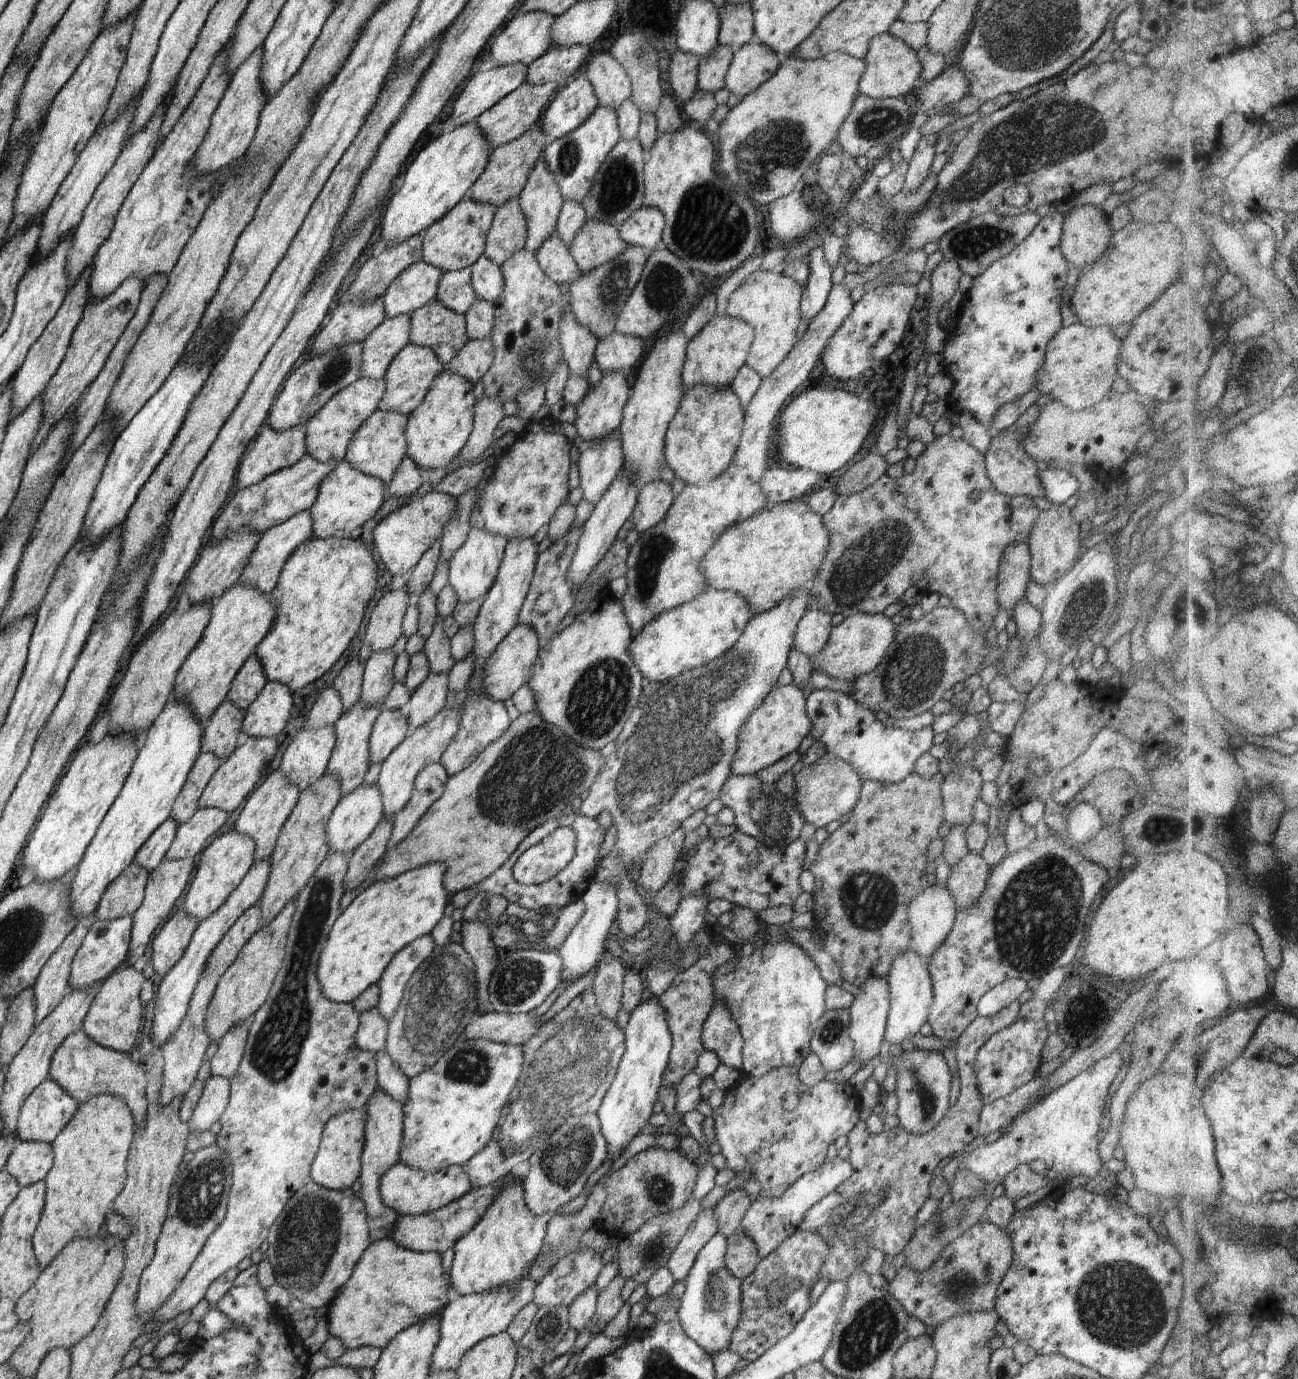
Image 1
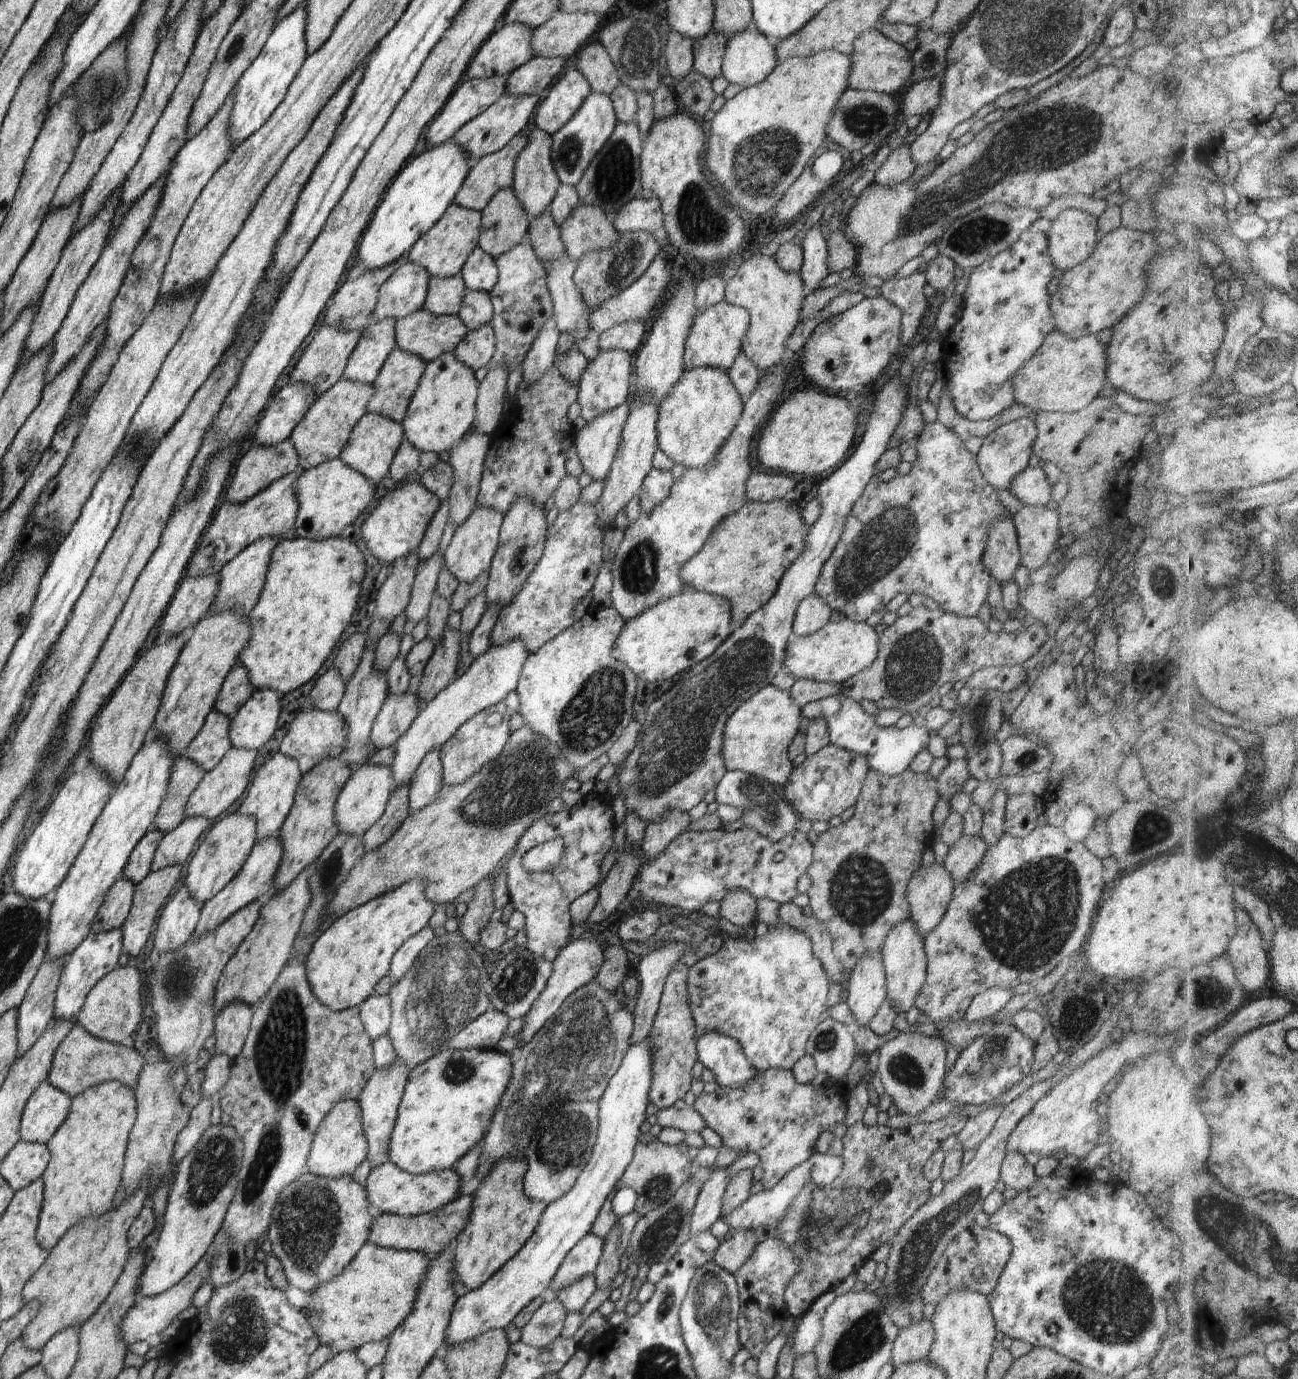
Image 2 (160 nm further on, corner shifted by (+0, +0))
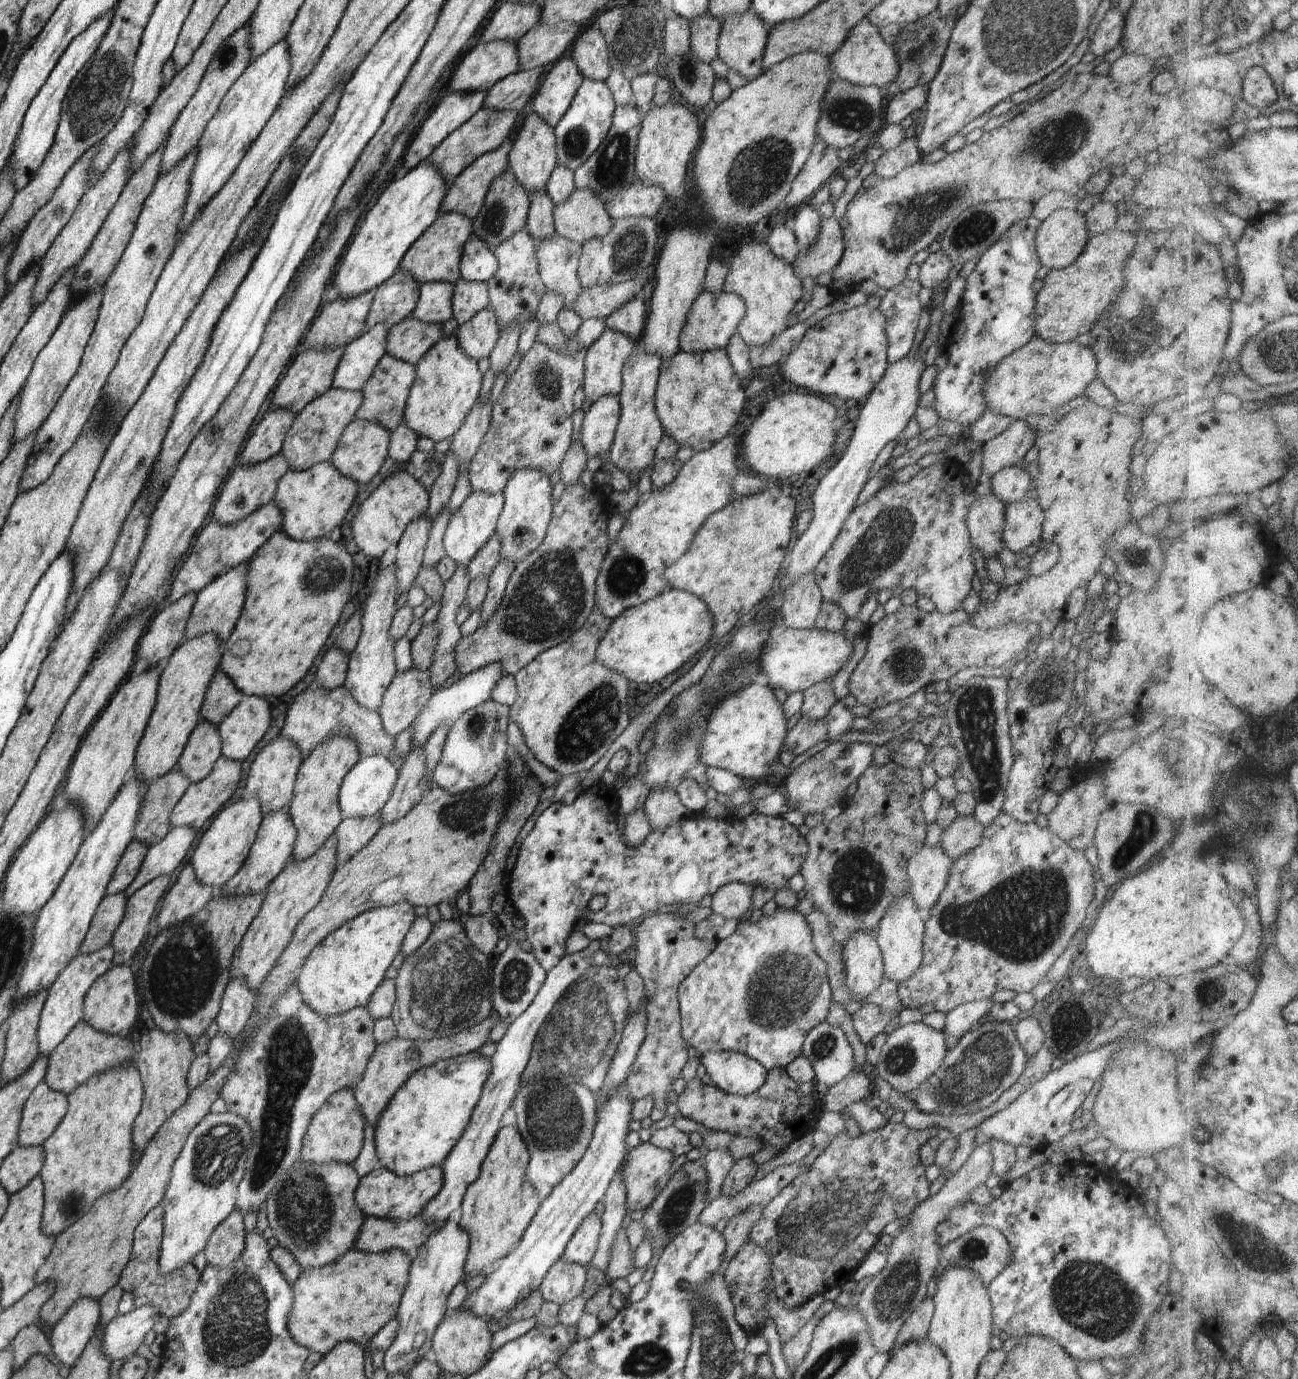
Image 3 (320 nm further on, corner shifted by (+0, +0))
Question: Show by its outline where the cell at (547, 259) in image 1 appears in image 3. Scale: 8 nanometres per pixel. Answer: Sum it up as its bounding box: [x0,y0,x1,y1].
[525,190,556,243]

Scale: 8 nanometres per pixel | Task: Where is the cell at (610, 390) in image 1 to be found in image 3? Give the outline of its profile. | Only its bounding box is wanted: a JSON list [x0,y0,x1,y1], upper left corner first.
[585,328,635,404]

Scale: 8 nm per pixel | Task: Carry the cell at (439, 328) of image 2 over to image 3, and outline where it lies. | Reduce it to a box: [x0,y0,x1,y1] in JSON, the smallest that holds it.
[385,317,458,367]

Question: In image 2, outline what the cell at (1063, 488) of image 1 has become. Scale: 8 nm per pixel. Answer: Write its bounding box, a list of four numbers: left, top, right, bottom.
[1009,466,1054,507]

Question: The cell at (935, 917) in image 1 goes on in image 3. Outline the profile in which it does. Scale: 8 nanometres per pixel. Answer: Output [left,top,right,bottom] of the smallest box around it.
[907,844,951,917]

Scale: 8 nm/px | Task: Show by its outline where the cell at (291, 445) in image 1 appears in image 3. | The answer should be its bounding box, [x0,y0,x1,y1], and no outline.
[212,452,289,525]

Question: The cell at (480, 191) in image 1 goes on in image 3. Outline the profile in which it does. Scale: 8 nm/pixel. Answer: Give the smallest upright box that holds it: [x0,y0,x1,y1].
[439,139,513,221]

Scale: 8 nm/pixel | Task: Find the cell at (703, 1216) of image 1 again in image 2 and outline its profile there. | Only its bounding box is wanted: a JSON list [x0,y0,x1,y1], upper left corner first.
[691,1167,730,1235]

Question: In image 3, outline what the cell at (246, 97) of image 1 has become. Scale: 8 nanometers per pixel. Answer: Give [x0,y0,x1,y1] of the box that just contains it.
[18,148,197,494]

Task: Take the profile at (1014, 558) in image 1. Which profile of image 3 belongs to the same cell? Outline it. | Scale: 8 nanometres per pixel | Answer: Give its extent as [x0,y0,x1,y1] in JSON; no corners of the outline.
[966,494,1005,558]

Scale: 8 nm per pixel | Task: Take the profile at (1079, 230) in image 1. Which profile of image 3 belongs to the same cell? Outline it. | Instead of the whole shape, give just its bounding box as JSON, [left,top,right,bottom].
[1035,209,1090,269]

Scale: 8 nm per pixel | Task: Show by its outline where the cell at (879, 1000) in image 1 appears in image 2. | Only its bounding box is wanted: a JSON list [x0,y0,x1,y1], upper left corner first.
[846,953,887,1027]

